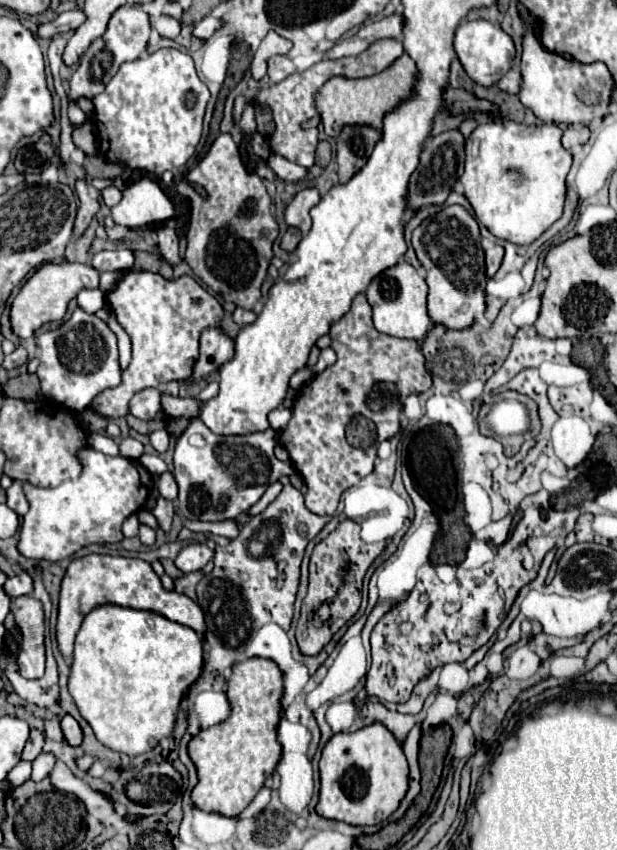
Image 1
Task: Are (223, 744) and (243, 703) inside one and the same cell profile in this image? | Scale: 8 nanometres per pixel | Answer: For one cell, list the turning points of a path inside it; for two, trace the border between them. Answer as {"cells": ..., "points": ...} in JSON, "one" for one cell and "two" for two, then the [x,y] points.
{"cells":"one","points":[[234,744]]}

